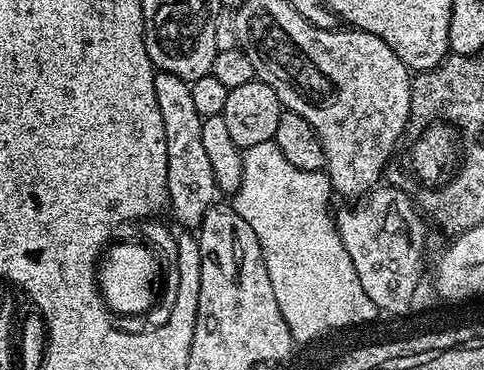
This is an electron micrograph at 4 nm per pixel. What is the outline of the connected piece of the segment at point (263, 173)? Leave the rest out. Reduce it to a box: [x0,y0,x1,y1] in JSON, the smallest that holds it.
[233,141,381,339]

